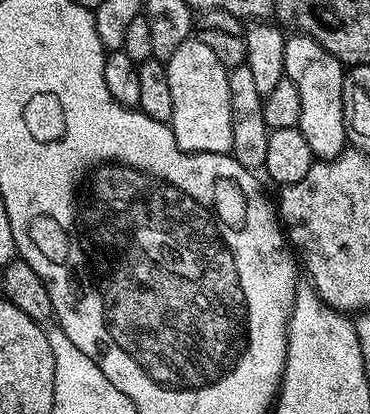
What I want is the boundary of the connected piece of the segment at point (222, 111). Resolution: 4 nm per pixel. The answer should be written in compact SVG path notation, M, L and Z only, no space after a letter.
M190 38L171 54L167 61L167 82L171 82L171 98L175 101L175 110L171 127L175 134L175 142L184 152L206 152L207 154L232 153L231 146L231 90L229 89L229 73L215 58L215 53L208 46L203 46L196 38Z

